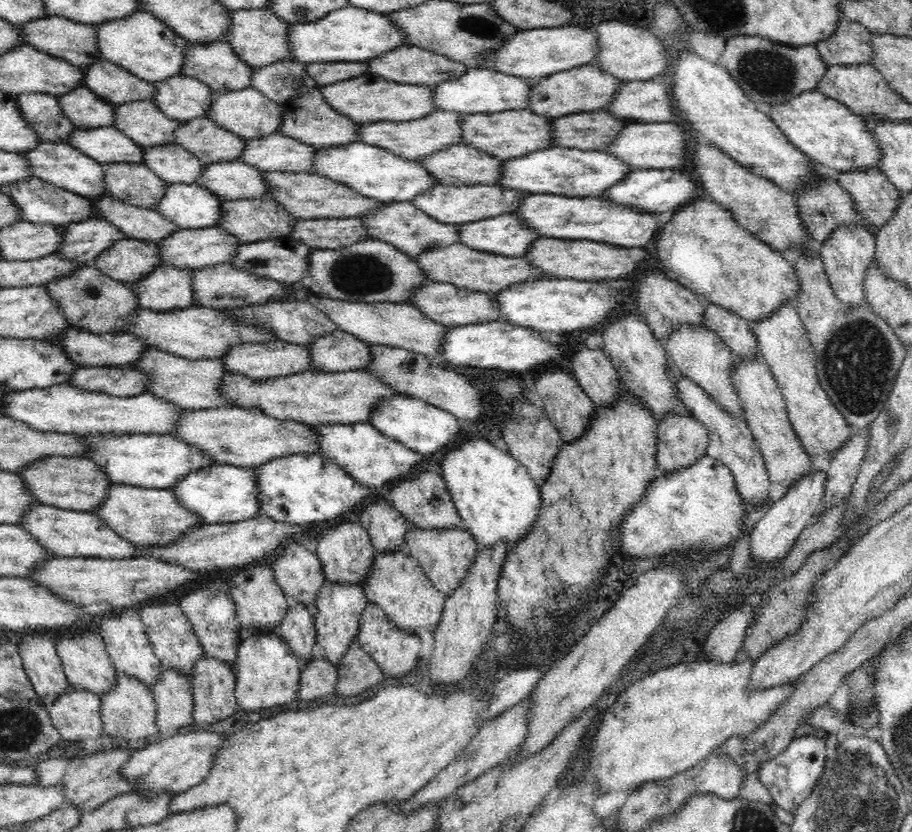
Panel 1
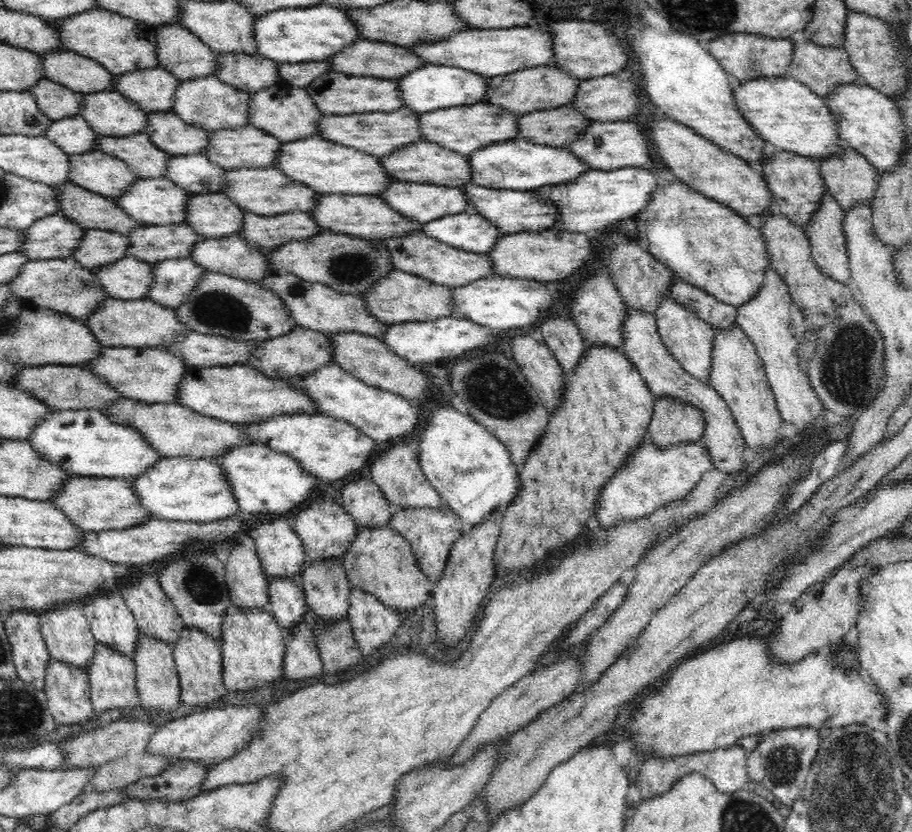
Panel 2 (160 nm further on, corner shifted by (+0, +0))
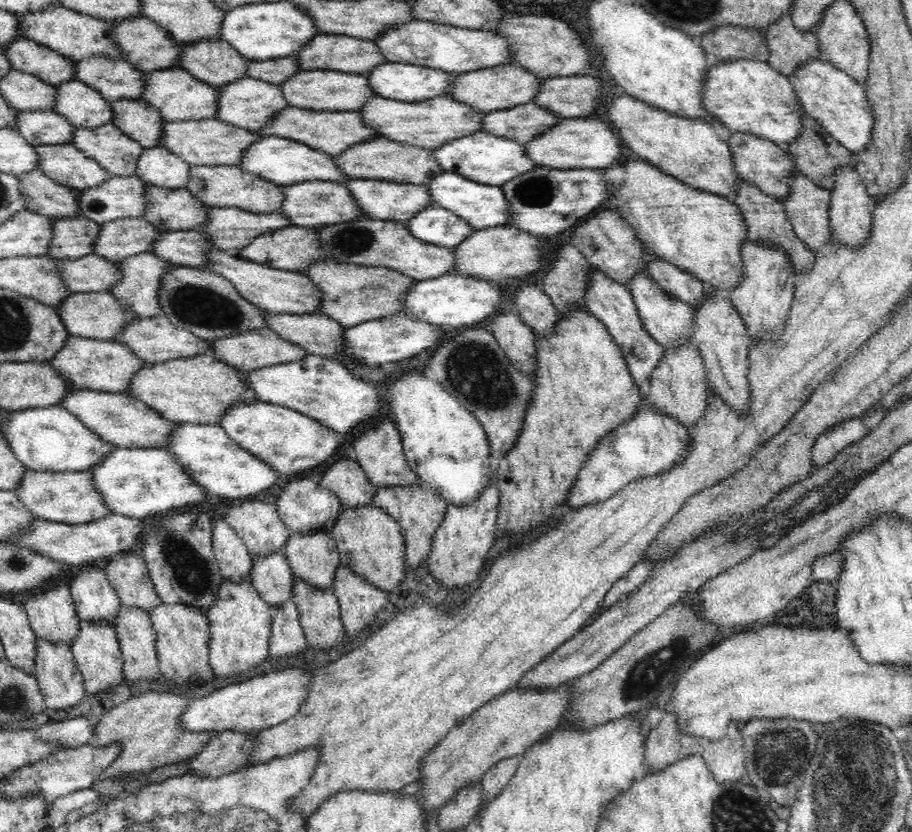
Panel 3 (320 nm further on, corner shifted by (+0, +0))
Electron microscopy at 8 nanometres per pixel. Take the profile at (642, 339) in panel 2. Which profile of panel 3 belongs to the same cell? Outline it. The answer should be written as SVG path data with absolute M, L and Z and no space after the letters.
M592 266L589 283L583 294L585 308L590 311L608 329L614 342L620 347L624 359L628 364L628 371L632 373L634 383L645 390L650 385L652 372L658 368L664 351L643 327L639 312L634 304L634 297L626 286L610 279L598 267Z

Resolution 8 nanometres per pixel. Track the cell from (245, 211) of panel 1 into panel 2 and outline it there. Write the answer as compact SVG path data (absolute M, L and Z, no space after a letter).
M222 192L192 194L187 200L185 223L204 237L230 237L241 233L244 211Z

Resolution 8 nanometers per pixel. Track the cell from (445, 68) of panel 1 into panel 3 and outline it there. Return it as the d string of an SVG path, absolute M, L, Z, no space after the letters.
M318 33L303 49L296 51L293 57L304 70L340 71L359 75L366 74L375 66L388 61L372 41L330 33Z

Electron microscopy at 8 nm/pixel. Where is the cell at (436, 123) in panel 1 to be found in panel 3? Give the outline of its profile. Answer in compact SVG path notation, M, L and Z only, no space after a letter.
M292 105L276 113L265 127L258 129L255 133L262 137L280 136L295 140L315 148L318 152L326 152L330 156L343 153L348 147L360 141L382 137L363 123L359 111L313 111Z

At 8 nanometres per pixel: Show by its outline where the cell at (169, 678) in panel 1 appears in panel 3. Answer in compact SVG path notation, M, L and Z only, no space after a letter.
M122 605L113 622L113 627L118 636L118 641L120 641L120 652L124 661L124 678L132 681L132 683L139 683L140 680L158 680L158 678L164 677L157 657L156 631L148 612L140 607Z

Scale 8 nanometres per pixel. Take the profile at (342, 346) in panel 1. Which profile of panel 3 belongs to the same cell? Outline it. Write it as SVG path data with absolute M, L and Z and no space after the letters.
M267 326L263 329L254 329L240 333L239 335L223 336L209 341L211 350L213 350L216 359L223 361L226 365L231 365L236 370L260 370L276 364L288 364L296 360L304 360L307 354L306 350L298 344L292 344L283 338L280 338L275 332L272 332Z

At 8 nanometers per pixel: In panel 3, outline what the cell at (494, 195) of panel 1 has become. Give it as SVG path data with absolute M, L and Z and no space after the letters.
M352 179L345 186L354 197L358 208L369 219L406 222L423 208L434 206L425 185L393 183L387 180Z

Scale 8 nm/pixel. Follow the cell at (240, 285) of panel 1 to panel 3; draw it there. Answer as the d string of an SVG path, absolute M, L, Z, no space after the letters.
M141 252L119 260L119 283L109 292L116 300L127 304L137 316L151 317L163 314L159 305L158 287L165 268L172 265L153 252Z

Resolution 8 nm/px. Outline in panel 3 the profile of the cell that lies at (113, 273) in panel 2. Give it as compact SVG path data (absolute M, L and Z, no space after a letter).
M96 253L77 259L57 259L59 277L72 293L109 292L121 278L119 261L106 260Z

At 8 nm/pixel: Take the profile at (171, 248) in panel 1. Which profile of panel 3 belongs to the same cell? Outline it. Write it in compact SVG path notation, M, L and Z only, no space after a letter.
M142 217L109 220L101 224L93 252L114 261L150 252L159 232L156 225Z

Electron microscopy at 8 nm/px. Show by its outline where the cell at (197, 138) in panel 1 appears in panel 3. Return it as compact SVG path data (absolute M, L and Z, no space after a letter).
M118 99L111 103L111 123L146 148L156 147L161 137L163 118L147 100Z

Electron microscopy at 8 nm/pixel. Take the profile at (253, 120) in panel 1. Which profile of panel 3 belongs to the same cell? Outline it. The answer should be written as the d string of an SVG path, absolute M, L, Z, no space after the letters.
M180 67L143 71L143 74L145 74L143 99L158 110L164 121L215 119L219 87L214 87L203 80L196 80L195 76Z

